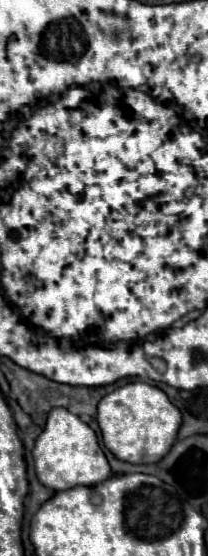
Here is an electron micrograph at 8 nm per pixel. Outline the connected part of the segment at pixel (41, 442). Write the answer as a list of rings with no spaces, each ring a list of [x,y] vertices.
[[[53,409],[49,413],[45,429],[35,441],[33,457],[39,481],[51,491],[65,491],[75,485],[95,485],[111,475],[111,467],[99,447],[95,431],[67,409]]]

